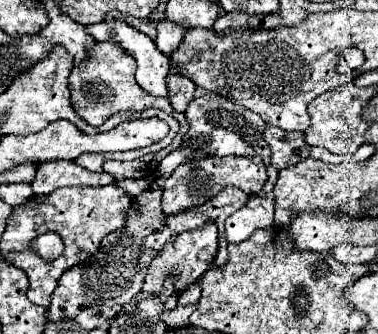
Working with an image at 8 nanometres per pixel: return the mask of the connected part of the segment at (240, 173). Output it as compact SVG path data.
M203 157L191 163L179 165L173 175L163 185L163 211L171 215L173 211L185 211L205 203L207 199L215 197L223 187L235 185L241 187L247 195L255 195L267 181L265 163L259 157Z

